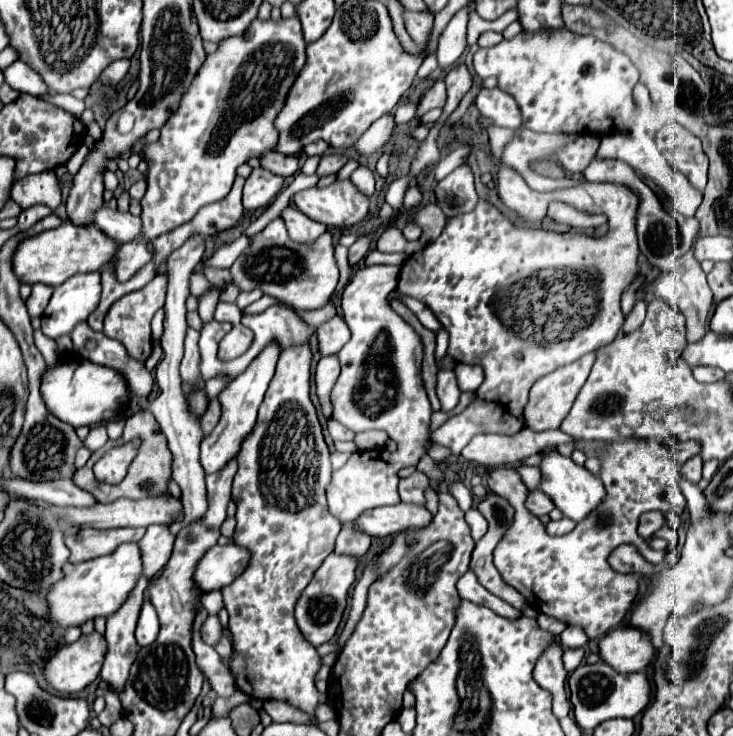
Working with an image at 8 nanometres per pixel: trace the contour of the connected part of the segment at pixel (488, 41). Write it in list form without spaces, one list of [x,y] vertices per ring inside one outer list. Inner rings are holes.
[[[484,32],[480,38],[478,38],[478,46],[480,48],[492,48],[496,44],[500,44],[504,40],[504,36],[500,32]]]

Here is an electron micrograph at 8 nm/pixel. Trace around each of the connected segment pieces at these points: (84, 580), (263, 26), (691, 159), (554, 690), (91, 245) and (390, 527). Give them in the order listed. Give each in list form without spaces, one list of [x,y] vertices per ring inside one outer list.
[[[122,544],[112,554],[80,564],[64,564],[62,578],[48,588],[48,618],[64,628],[82,626],[94,616],[108,616],[118,610],[126,594],[142,576],[142,558],[138,544]]]
[[[294,14],[292,18],[280,20],[260,20],[256,18],[242,36],[228,36],[218,44],[214,54],[206,56],[206,62],[200,66],[194,76],[188,92],[182,96],[178,108],[172,112],[168,122],[160,128],[158,142],[146,144],[142,154],[148,164],[148,190],[142,198],[142,238],[136,238],[118,248],[116,256],[116,278],[132,278],[144,264],[152,260],[152,254],[146,250],[146,242],[152,242],[158,234],[166,234],[176,226],[194,218],[194,214],[212,202],[222,200],[236,178],[236,168],[248,158],[262,158],[268,152],[276,150],[278,130],[274,120],[282,110],[286,96],[306,64],[306,42],[302,38],[300,20]]]
[[[680,130],[680,134],[676,136],[672,164],[676,164],[676,168],[692,182],[692,186],[696,186],[698,190],[704,190],[708,158],[702,150],[700,140],[694,134],[690,134],[688,130]]]
[[[550,642],[534,666],[534,680],[552,694],[552,712],[558,718],[564,718],[570,712],[570,702],[566,698],[568,672],[562,666],[562,654],[562,646],[558,642]]]
[[[70,222],[60,224],[58,228],[22,238],[14,250],[14,258],[10,260],[16,278],[24,284],[48,284],[52,288],[60,286],[74,274],[82,272],[96,272],[102,264],[114,258],[118,242],[104,236],[98,226],[74,226]]]
[[[400,502],[396,506],[382,506],[366,510],[356,524],[360,530],[366,530],[370,536],[396,536],[408,528],[426,528],[432,522],[432,514],[426,506]]]

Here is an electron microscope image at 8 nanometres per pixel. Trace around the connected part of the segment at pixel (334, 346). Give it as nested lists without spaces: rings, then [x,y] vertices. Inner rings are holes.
[[[334,316],[332,320],[318,326],[318,342],[320,354],[336,354],[350,340],[350,328],[342,316]]]

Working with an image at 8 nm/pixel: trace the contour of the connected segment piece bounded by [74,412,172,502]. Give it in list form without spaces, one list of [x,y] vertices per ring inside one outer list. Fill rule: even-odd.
[[[138,412],[134,416],[130,416],[126,420],[126,426],[124,426],[124,434],[118,438],[118,440],[108,440],[100,450],[92,452],[90,460],[86,462],[86,466],[82,466],[76,474],[74,474],[74,482],[84,488],[86,492],[90,492],[98,502],[114,502],[116,498],[130,498],[130,500],[140,500],[140,498],[146,498],[148,494],[168,494],[168,482],[172,480],[172,454],[168,450],[168,442],[166,442],[166,436],[162,434],[156,418],[152,414],[146,414],[146,412]],[[140,436],[142,438],[142,446],[138,450],[138,456],[134,458],[134,462],[130,464],[130,470],[126,474],[126,478],[120,482],[120,484],[102,484],[94,478],[94,472],[92,472],[92,466],[94,462],[106,452],[110,450],[112,446],[118,446],[122,442],[128,442],[130,438],[136,438]]]

